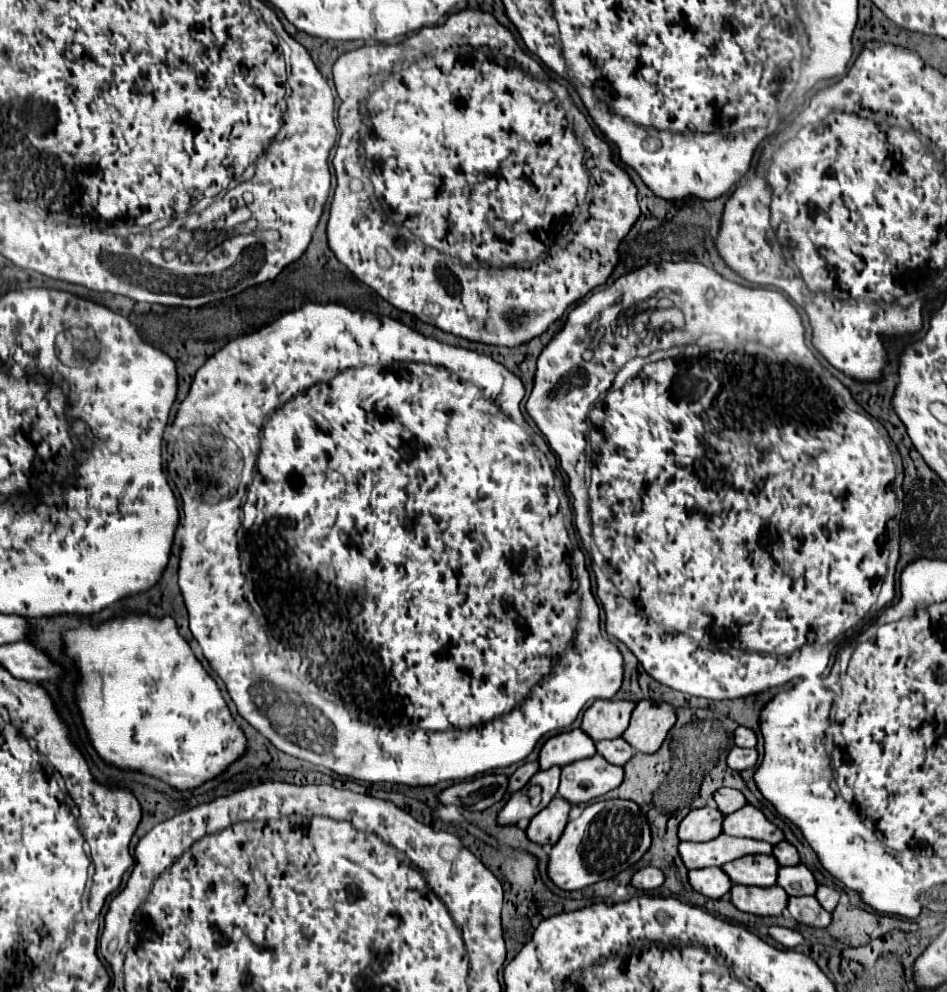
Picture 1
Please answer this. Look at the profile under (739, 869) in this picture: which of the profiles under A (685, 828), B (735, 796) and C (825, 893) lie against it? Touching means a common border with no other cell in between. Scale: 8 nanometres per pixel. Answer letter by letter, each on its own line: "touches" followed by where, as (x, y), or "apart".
A: apart
B: apart
C: apart

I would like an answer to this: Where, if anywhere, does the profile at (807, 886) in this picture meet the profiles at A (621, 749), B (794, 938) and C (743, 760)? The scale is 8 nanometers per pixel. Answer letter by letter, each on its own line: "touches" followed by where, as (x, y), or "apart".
A: apart
B: apart
C: apart

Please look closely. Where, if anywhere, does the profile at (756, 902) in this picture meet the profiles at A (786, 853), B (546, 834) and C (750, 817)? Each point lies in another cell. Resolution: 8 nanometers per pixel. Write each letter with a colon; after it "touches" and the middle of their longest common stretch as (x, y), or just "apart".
A: apart
B: apart
C: apart

